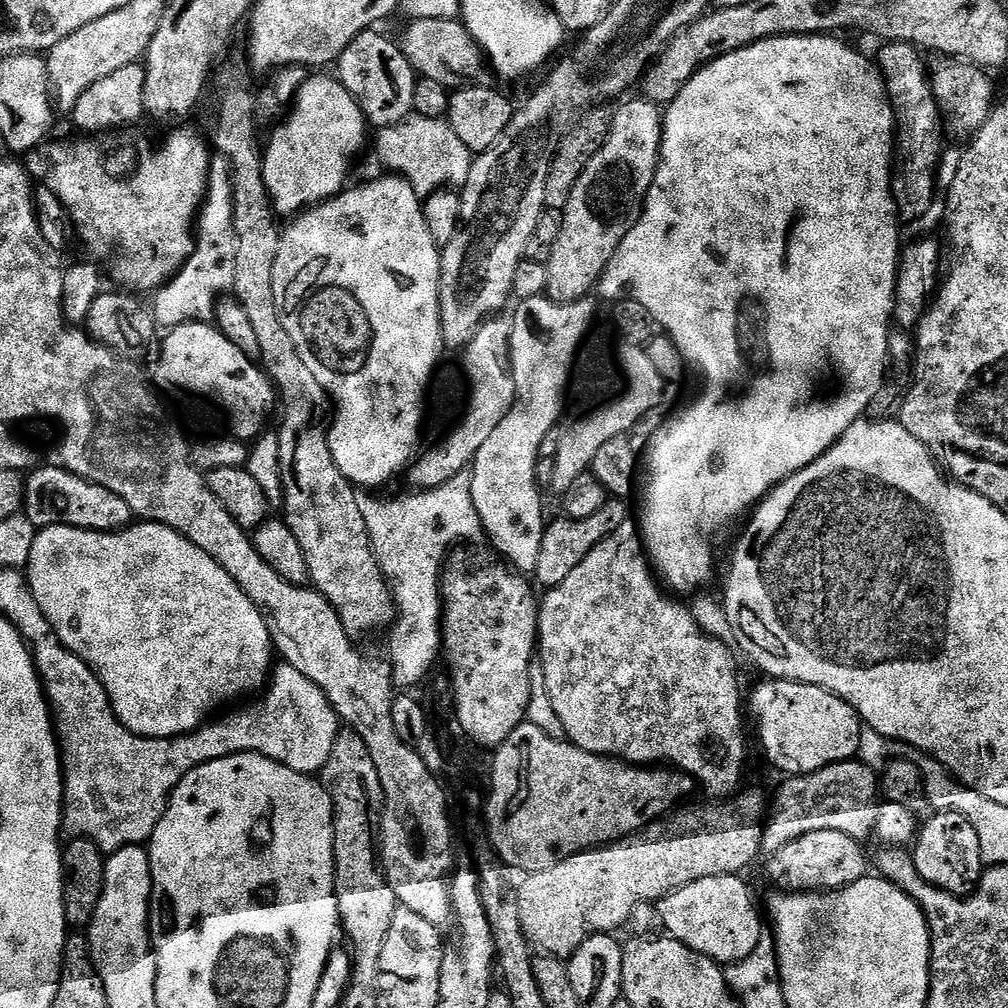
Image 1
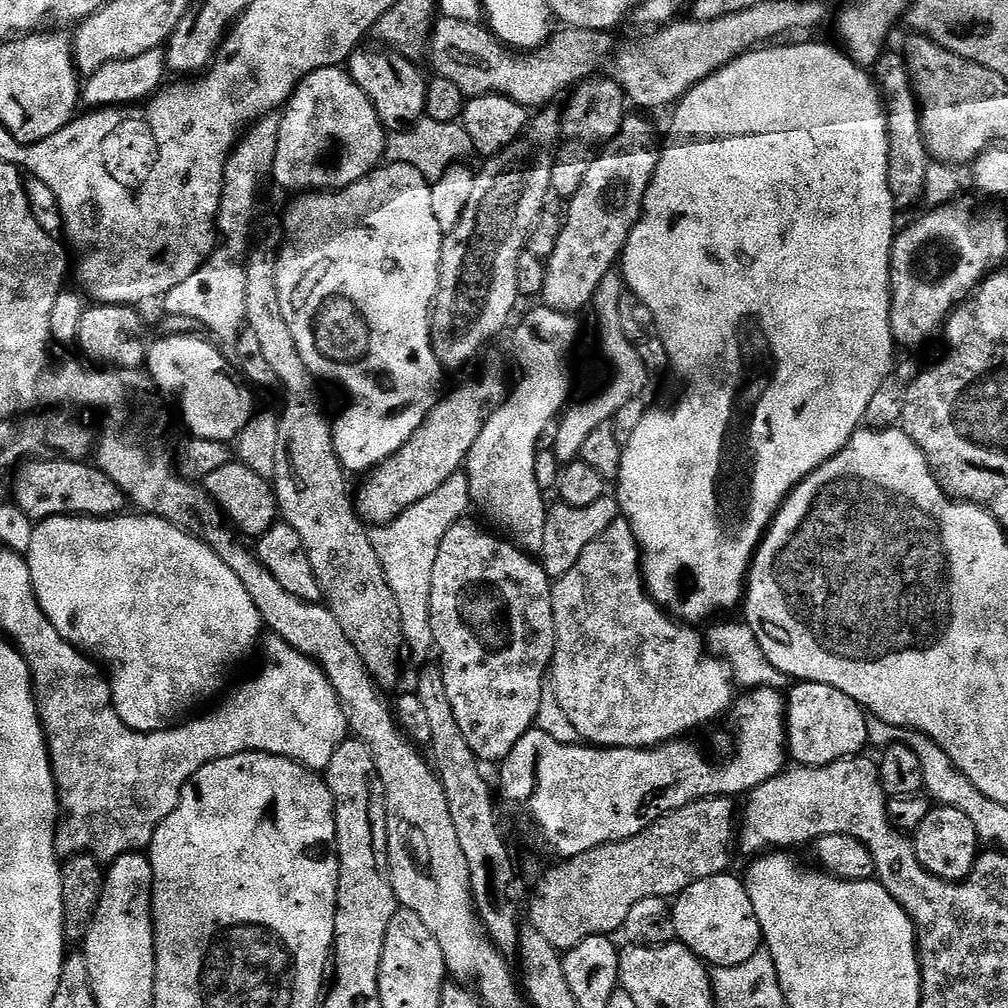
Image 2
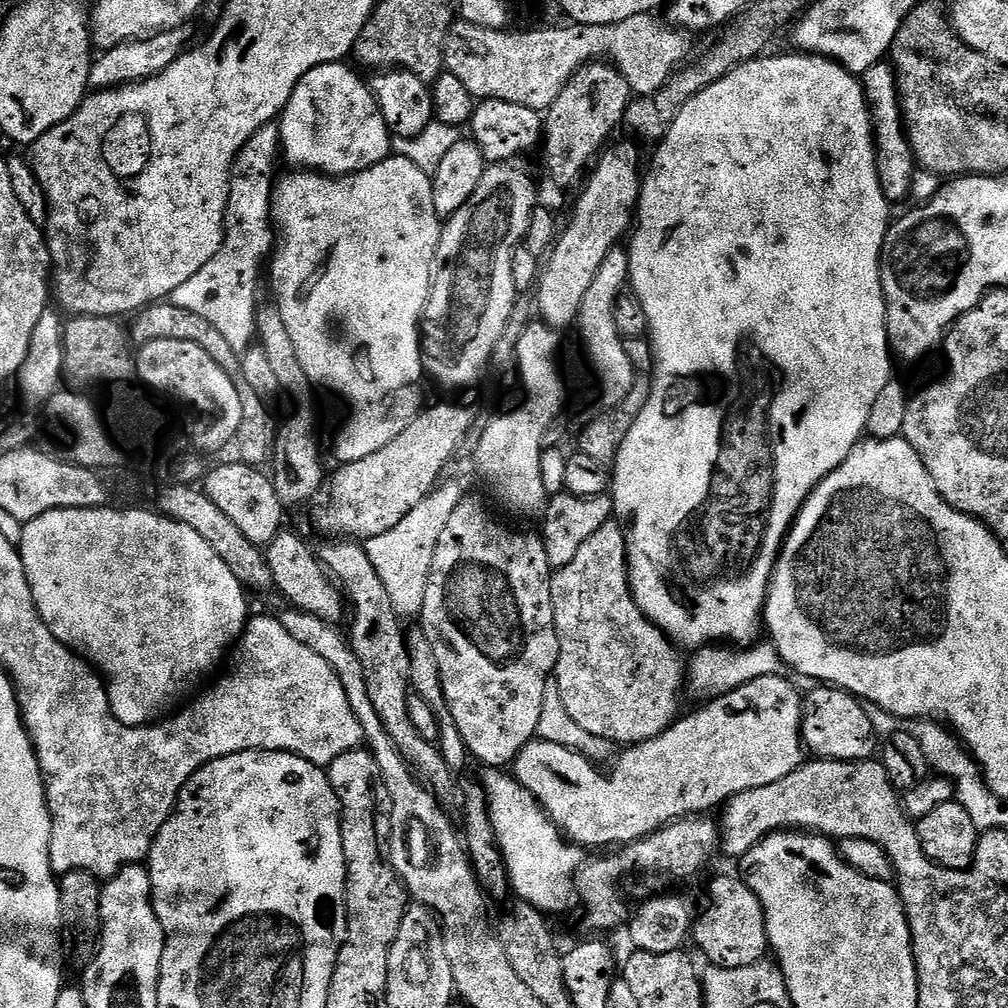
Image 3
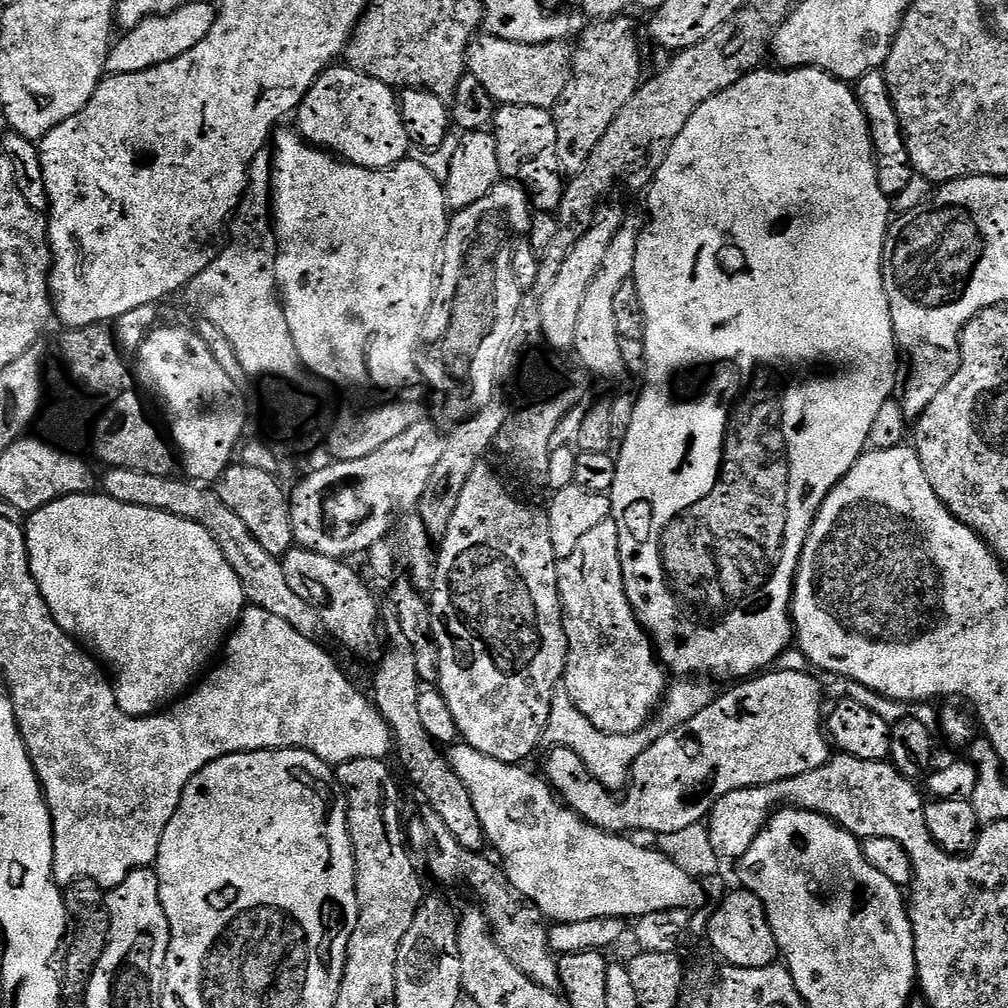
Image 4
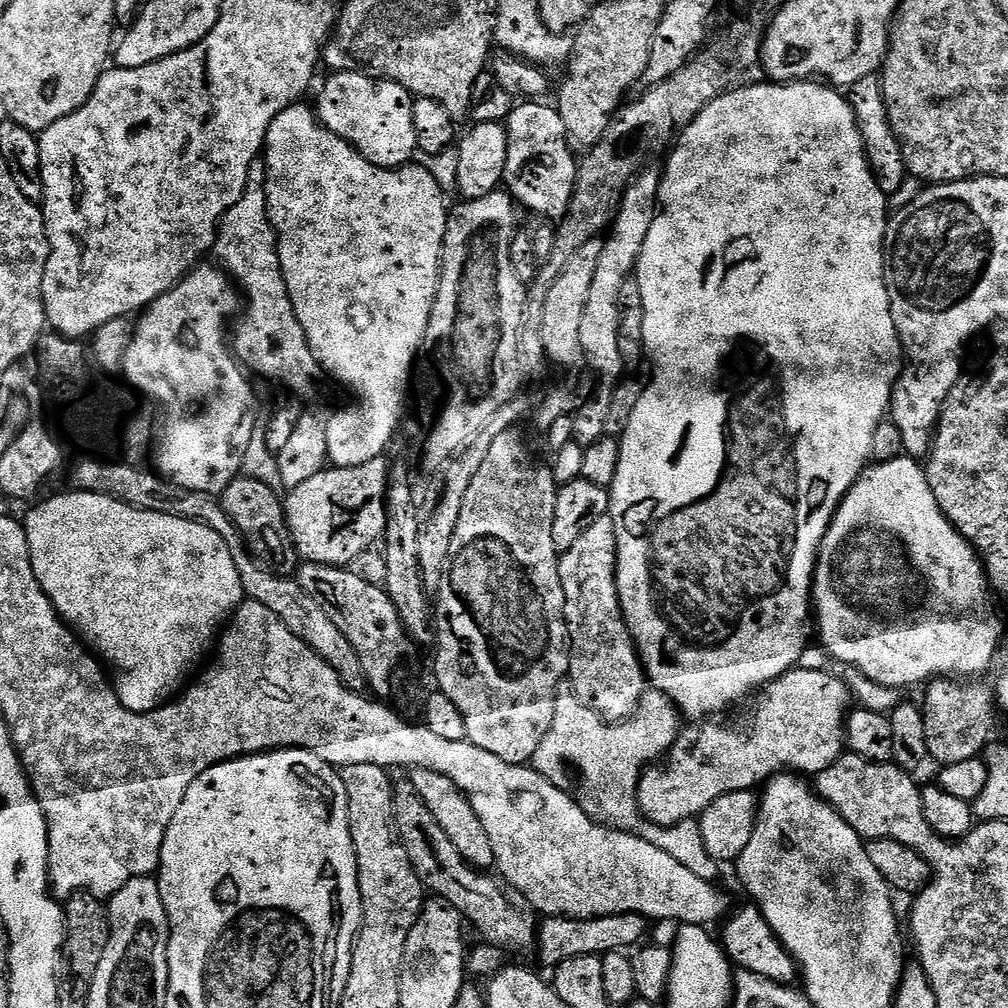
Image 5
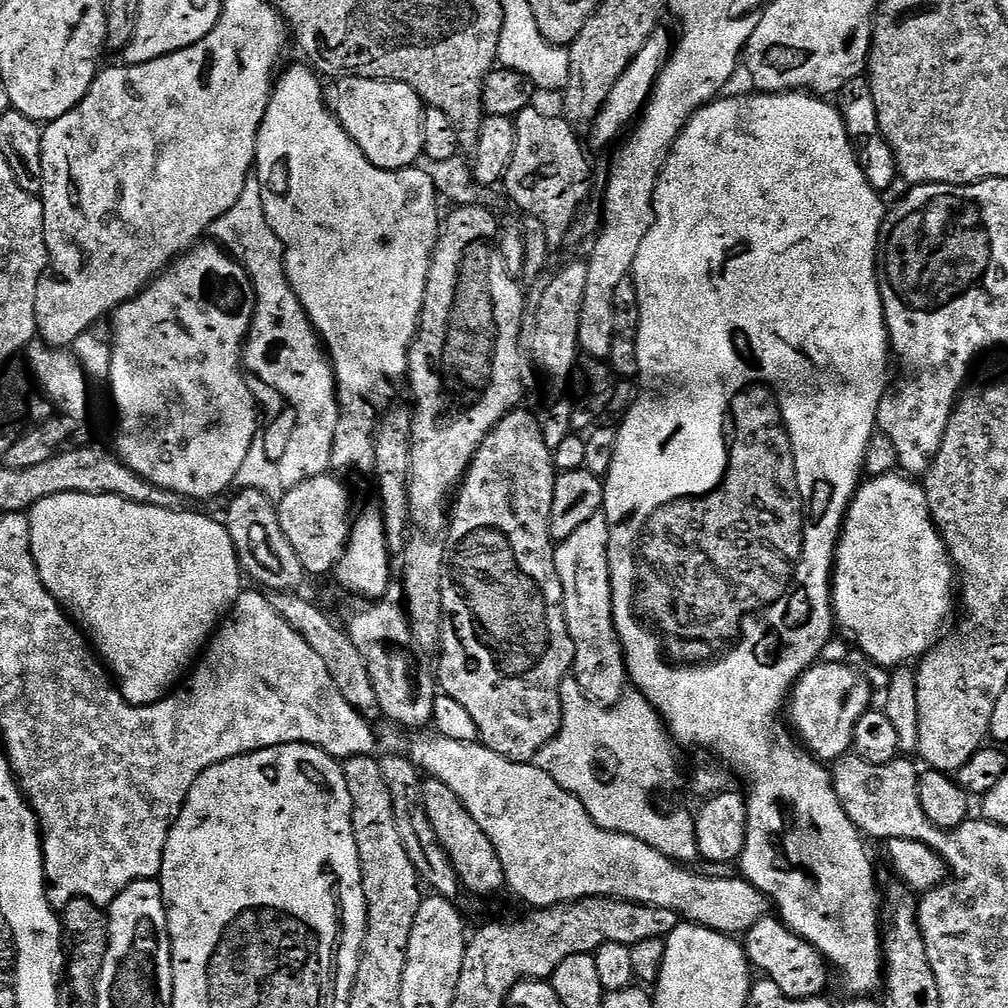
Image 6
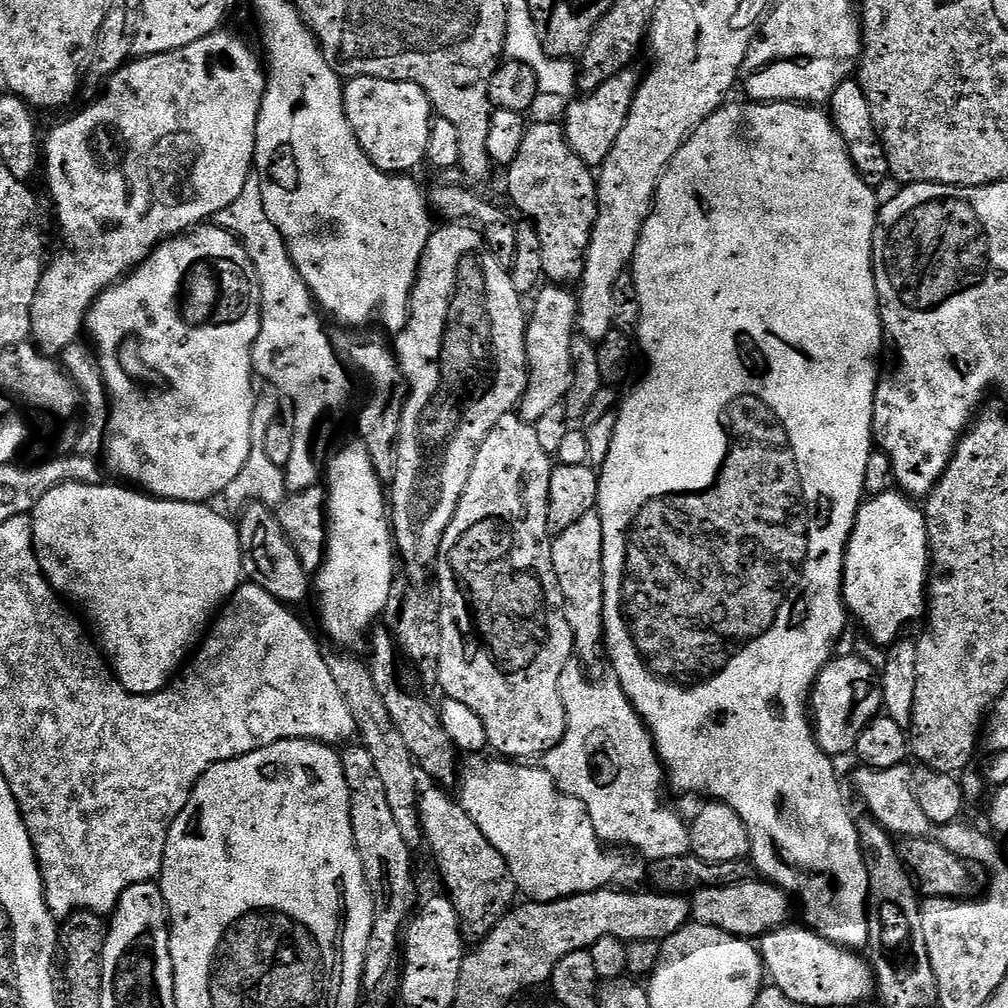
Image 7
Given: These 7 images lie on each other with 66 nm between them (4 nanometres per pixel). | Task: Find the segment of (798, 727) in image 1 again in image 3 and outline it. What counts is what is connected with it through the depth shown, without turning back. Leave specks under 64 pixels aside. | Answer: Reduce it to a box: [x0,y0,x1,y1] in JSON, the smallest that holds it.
[800,686,878,760]

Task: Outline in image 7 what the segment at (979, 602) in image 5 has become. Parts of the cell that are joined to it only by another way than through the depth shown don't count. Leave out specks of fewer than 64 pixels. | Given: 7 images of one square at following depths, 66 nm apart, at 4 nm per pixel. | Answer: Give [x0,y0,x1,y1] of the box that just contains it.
[844,490,930,646]

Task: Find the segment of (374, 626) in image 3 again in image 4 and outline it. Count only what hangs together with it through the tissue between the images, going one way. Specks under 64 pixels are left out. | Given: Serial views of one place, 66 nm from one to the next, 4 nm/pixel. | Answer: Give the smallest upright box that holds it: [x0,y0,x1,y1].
[370,642,486,852]

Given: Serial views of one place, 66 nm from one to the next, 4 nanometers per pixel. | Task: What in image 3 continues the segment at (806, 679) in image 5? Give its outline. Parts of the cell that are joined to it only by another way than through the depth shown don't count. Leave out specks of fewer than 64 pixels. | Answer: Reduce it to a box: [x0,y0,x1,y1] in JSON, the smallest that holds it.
[514,676,806,850]

